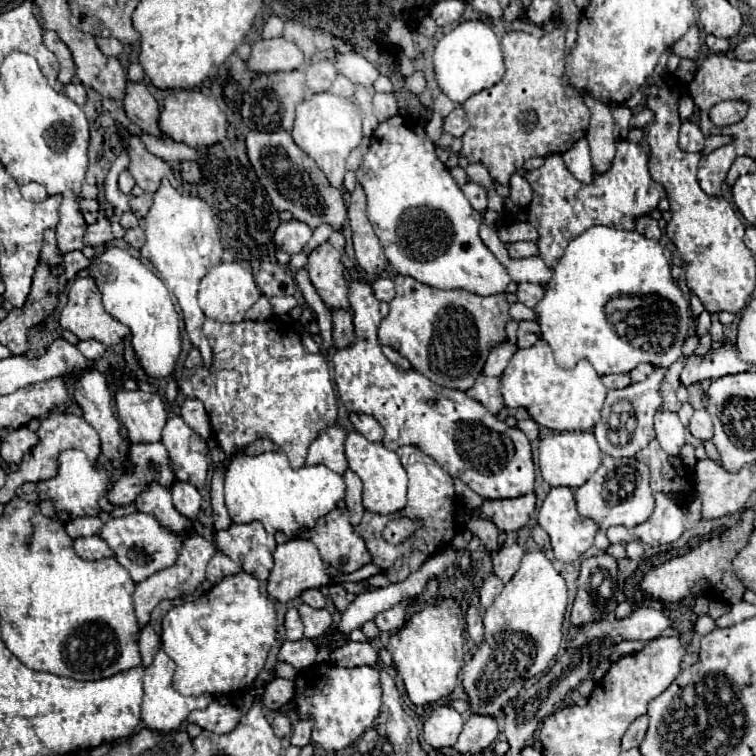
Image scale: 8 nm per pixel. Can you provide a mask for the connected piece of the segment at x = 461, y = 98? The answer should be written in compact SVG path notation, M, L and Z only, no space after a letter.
M505 20L463 21L453 31L445 33L435 47L433 63L439 89L457 103L465 103L471 95L493 87L505 75L505 57L503 57L503 37L510 32L510 24Z

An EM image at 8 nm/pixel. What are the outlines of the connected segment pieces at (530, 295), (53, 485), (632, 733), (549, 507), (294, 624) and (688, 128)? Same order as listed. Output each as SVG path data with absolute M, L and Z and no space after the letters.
M519 283L519 289L517 289L517 297L523 305L527 307L535 307L545 295L545 287L541 285L535 285L535 283Z
M69 449L59 455L57 477L47 479L47 481L39 481L37 493L39 493L41 501L49 499L57 511L69 511L73 515L73 519L83 517L83 515L99 515L97 501L101 495L105 495L111 489L109 477L111 477L111 473L105 473L105 471L99 471L97 467L93 467L83 451Z
M647 715L637 717L637 719L629 725L629 729L627 729L627 733L625 733L625 737L623 737L623 743L621 743L621 749L627 751L627 749L631 749L631 747L639 747L641 741L645 739L647 725L649 725L649 717L647 717Z
M551 487L549 489L549 493L543 499L543 505L539 509L539 525L551 537L555 559L565 561L565 563L575 561L577 557L581 557L593 545L593 539L599 533L599 527L597 527L597 523L593 523L593 519L581 517L577 513L577 507L575 507L575 489L571 489L571 487Z
M291 607L285 615L285 637L287 641L299 641L303 637L303 623L295 607Z
M683 121L681 131L679 131L679 147L683 151L691 151L691 153L699 153L705 145L705 137L701 133L701 129L691 123L691 121Z

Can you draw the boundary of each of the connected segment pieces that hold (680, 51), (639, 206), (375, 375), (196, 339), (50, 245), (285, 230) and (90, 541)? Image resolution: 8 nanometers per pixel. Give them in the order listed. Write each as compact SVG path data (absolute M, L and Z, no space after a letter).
M693 25L689 31L671 47L671 51L681 57L681 59L697 59L701 49L701 39L699 39L699 29Z
M617 141L617 153L615 159L605 173L593 171L591 183L577 181L567 169L561 159L561 155L549 155L545 159L545 165L539 169L533 169L525 175L529 185L533 187L535 195L533 201L527 207L527 221L537 229L539 239L539 257L545 261L549 269L557 265L561 255L565 253L565 247L571 239L581 235L593 225L607 225L617 229L635 229L635 219L649 215L657 203L659 197L665 197L665 189L655 183L647 169L647 153L639 143L631 141Z
M349 279L349 301L353 307L357 341L347 349L335 351L333 355L335 383L347 411L357 411L375 417L385 429L383 443L387 449L397 451L403 445L419 447L423 453L433 457L451 477L459 477L483 499L513 499L533 493L535 465L531 459L531 445L525 433L519 427L509 427L505 421L499 421L467 393L441 387L417 371L401 371L393 363L389 363L381 353L381 345L377 341L377 329L381 323L380 302L375 299L369 283Z
M163 179L161 187L153 195L153 205L145 217L147 241L141 247L141 255L145 258L141 257L140 252L135 249L131 249L130 252L132 255L135 251L137 256L133 255L133 257L139 259L143 264L149 264L145 267L153 271L157 277L161 277L163 284L167 285L167 291L175 305L179 321L180 319L185 321L185 331L191 339L191 345L201 353L203 367L211 365L211 347L201 331L205 315L197 305L197 287L199 287L199 281L205 277L205 273L211 267L215 267L223 255L223 247L219 241L217 223L215 223L213 215L215 215L213 209L203 199L183 195L175 187L171 187L171 183L167 179Z
M55 229L45 231L43 235L43 249L41 249L41 261L49 263L49 265L57 265L59 253L57 253L57 241L55 241Z
M289 221L289 223L281 223L275 231L275 245L277 249L289 253L289 255L295 255L295 253L301 253L303 247L307 245L307 241L311 239L311 227L301 223L301 221Z
M99 535L75 539L75 551L77 551L79 557L89 559L89 561L91 559L103 559L103 557L113 557L113 551L109 549L109 545Z

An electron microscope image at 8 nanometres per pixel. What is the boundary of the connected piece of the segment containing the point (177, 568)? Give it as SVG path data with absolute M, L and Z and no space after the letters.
M191 535L183 543L179 559L177 559L177 563L173 567L167 567L167 569L155 573L153 577L145 579L143 583L139 583L135 593L133 593L133 603L135 603L135 613L137 613L139 625L145 627L149 623L149 615L159 605L159 601L163 601L163 599L179 599L179 597L195 593L197 587L205 581L205 567L209 563L209 559L215 555L215 551L217 549L215 549L215 545L211 541L207 541L201 535Z

